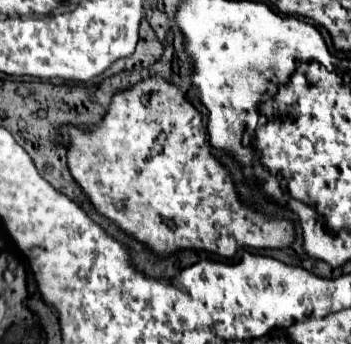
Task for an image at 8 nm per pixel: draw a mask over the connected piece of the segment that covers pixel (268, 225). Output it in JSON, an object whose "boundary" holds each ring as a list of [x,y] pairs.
{"boundary":[[[151,77],[117,93],[105,119],[95,129],[81,131],[71,127],[67,133],[69,171],[95,209],[159,255],[171,255],[177,249],[201,249],[229,259],[245,247],[283,249],[293,243],[295,233],[291,221],[255,213],[239,203],[231,175],[209,153],[201,113],[179,89],[167,85],[159,77]]]}

